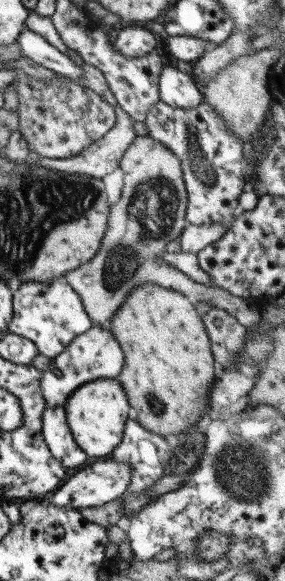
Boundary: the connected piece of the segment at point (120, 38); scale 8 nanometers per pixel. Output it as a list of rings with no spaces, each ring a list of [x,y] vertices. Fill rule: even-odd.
[[[129,27],[129,29],[120,28],[115,41],[111,42],[121,55],[134,58],[154,51],[158,45],[158,38],[141,27]]]

